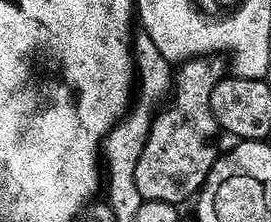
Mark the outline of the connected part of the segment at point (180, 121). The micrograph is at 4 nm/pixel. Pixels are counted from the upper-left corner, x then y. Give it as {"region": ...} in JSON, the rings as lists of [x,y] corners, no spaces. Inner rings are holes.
{"region":[[[216,56],[190,58],[175,71],[172,107],[151,119],[145,147],[134,168],[133,182],[142,199],[181,204],[203,186],[218,157],[218,127],[210,108],[210,92],[214,92],[214,84],[225,77],[226,66],[220,62],[223,61]]]}

